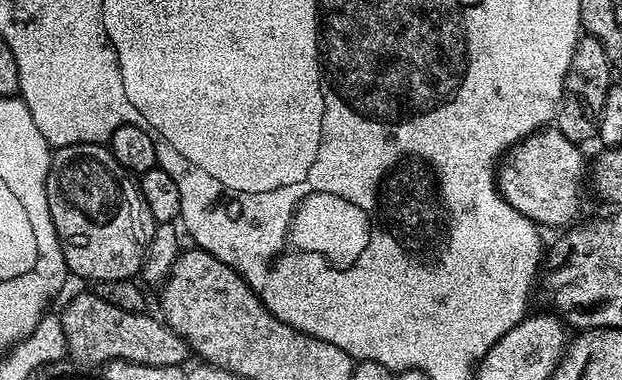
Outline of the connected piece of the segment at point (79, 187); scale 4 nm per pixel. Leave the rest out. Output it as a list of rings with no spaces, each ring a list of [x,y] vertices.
[[[76,143],[75,145],[56,148],[52,152],[49,161],[47,205],[51,209],[51,221],[55,225],[55,233],[61,242],[61,252],[65,258],[65,266],[72,274],[74,271],[81,279],[97,279],[96,282],[98,284],[103,284],[107,281],[115,281],[116,279],[133,279],[140,272],[143,261],[145,260],[145,254],[149,248],[149,237],[151,228],[154,226],[154,221],[149,216],[149,210],[145,207],[138,180],[130,172],[126,171],[123,165],[119,165],[119,161],[114,157],[108,146],[99,143]]]

